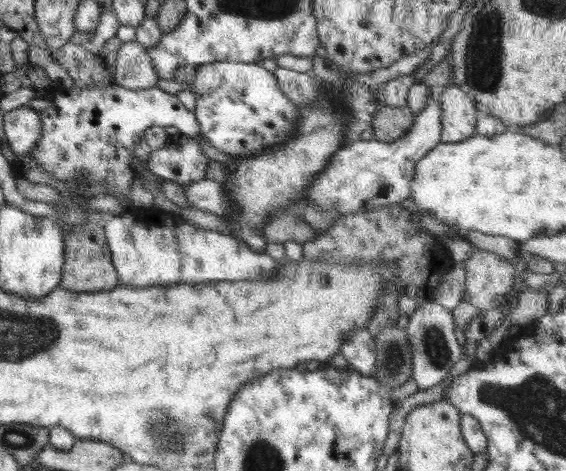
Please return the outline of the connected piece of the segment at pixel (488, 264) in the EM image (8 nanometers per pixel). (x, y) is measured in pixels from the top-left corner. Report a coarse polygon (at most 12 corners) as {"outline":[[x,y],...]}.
{"outline":[[475,249],[466,264],[466,299],[503,305],[518,261]]}

